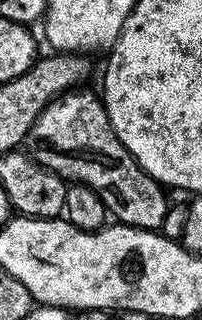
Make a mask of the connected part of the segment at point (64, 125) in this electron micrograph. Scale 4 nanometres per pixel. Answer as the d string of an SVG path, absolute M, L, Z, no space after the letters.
M76 89L68 91L55 99L37 117L29 136L29 154L41 166L61 176L72 184L83 184L93 189L101 197L101 201L107 207L108 212L118 222L128 223L131 227L140 227L146 231L159 231L164 226L169 208L164 188L149 173L139 168L139 163L121 145L117 133L111 128L111 122L107 116L107 109L103 106L102 98L88 89Z

